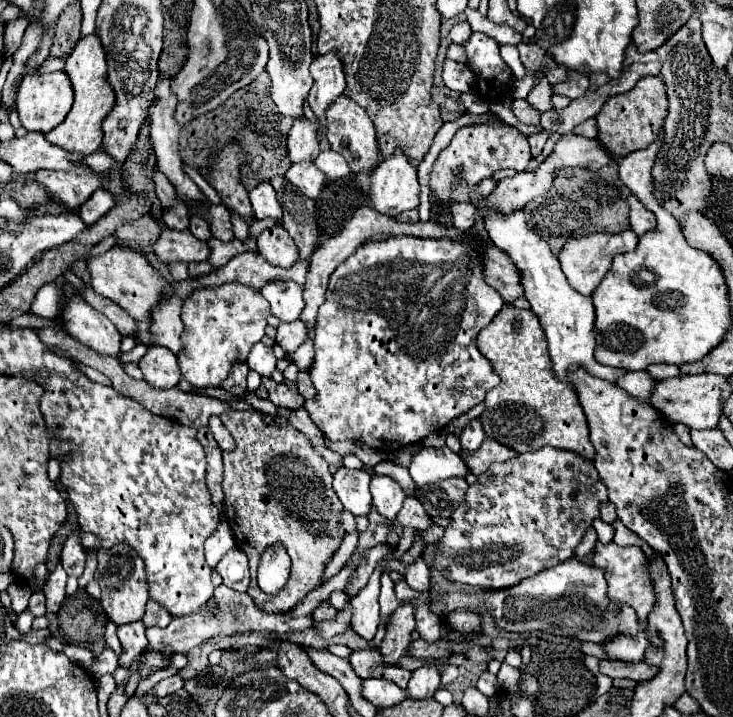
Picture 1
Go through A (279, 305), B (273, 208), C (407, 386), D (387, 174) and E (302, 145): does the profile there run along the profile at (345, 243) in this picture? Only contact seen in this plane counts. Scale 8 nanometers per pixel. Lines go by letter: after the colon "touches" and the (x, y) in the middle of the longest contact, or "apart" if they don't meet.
A: touches (303, 303)
B: apart
C: touches (331, 274)
D: touches (379, 212)
E: apart

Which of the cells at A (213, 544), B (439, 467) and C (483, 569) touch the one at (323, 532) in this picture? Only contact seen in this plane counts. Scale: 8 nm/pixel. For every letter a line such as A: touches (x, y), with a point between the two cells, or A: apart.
A: touches (231, 532)
B: apart
C: apart

